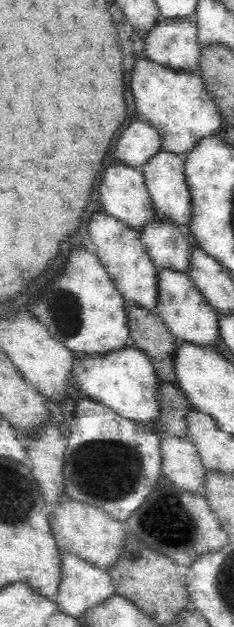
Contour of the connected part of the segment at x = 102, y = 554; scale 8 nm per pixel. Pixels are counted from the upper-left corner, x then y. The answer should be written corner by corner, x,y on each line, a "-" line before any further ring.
62,493
50,508
47,520
58,550
76,554
103,570
116,561
124,537
124,527
121,522
114,521
101,507
72,499
66,493

